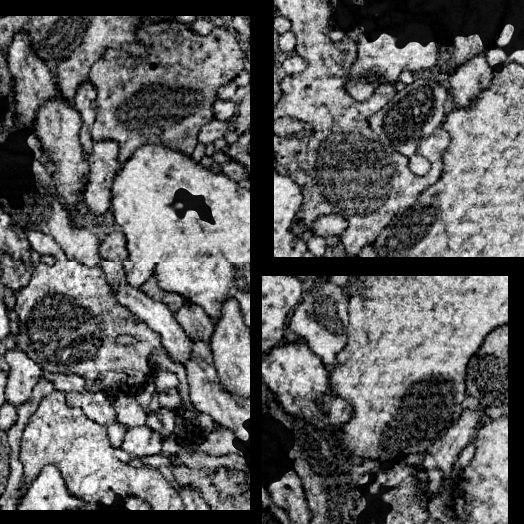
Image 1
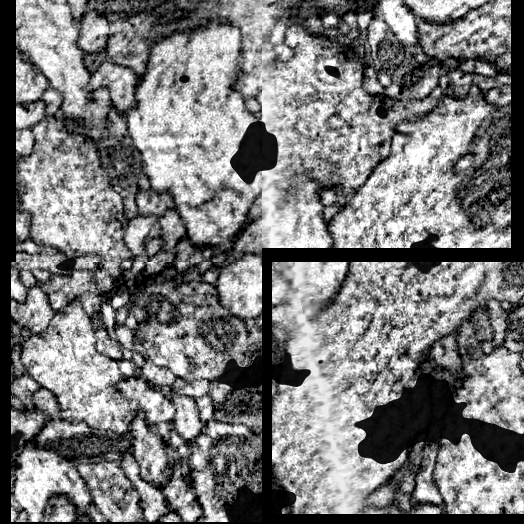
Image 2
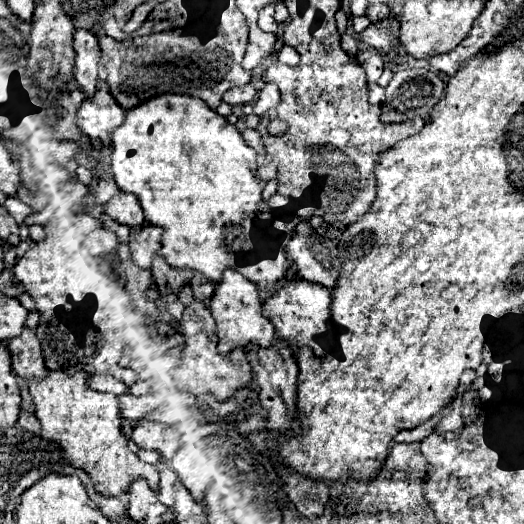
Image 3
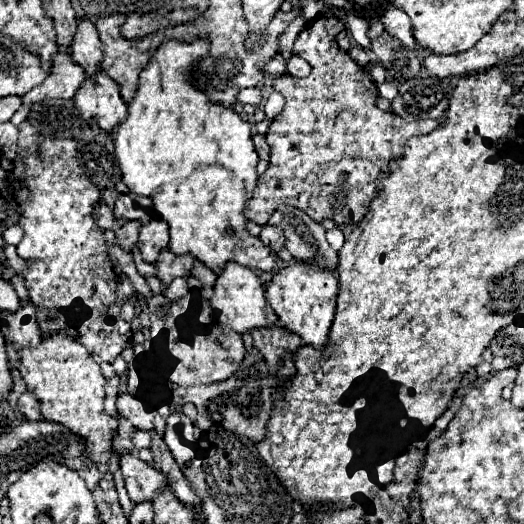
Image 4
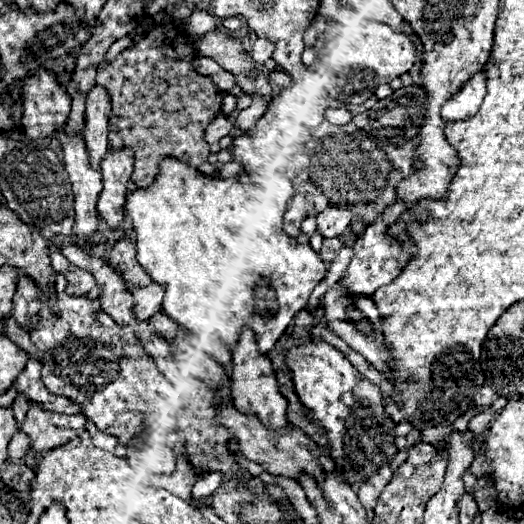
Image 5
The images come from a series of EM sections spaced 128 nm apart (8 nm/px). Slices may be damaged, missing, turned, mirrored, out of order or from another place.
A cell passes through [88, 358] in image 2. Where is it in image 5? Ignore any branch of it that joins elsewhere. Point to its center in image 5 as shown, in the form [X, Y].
[93, 486]

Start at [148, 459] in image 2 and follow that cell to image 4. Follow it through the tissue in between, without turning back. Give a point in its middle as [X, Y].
[142, 482]

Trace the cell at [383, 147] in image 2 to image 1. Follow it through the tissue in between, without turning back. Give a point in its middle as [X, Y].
[368, 184]

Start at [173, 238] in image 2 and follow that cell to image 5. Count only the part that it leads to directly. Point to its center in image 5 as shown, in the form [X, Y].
[147, 301]

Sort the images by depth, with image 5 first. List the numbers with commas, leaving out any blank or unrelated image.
5, 1, 3, 4, 2

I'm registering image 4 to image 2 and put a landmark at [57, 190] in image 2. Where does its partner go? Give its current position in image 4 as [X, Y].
[41, 184]

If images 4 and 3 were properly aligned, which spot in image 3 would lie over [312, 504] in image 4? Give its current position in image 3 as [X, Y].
[307, 496]

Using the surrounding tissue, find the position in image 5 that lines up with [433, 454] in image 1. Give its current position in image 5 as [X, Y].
[453, 434]

